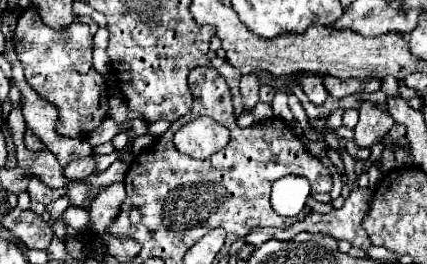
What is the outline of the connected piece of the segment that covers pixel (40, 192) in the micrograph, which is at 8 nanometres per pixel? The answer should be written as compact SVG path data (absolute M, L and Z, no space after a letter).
M31 177L33 181L29 181L29 195L33 202L42 203L45 206L53 202L56 198L64 196L60 195L59 190L51 189L47 187L44 183L41 183L39 177Z

